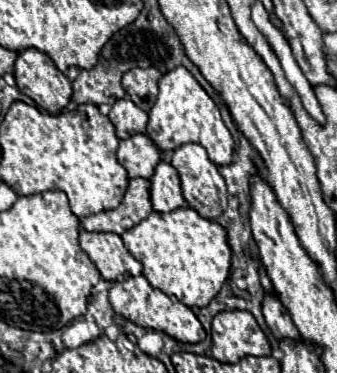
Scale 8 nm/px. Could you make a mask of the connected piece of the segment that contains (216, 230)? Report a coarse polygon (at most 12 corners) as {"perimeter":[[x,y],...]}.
{"perimeter":[[192,208],[122,234],[144,278],[208,306],[230,268],[226,230]]}

